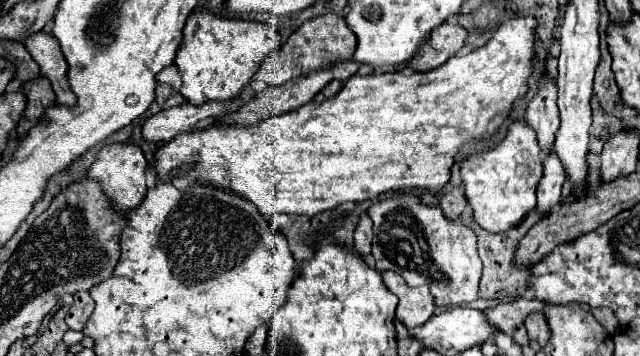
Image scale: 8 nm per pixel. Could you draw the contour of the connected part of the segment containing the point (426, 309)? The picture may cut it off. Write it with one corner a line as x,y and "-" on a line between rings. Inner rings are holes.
385,271
381,275
383,275
383,281
385,281
387,289
399,297
399,305
397,305
395,317
405,327
409,327
409,329
419,327
419,325
427,323
429,317
433,317
435,303
433,303
433,295
429,293
429,289
425,285
409,287
401,279
401,275
393,273
393,271

